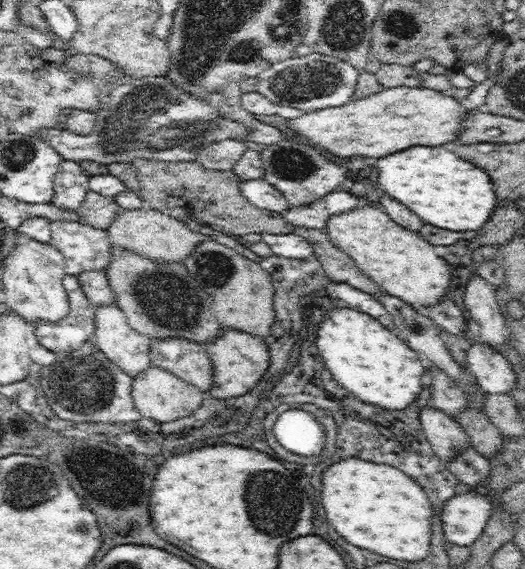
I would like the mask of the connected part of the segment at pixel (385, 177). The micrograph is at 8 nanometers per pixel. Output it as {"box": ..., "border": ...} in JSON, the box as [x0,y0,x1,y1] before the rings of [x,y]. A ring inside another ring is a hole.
{"box":[373,144,499,231],"border":[[[448,144],[431,146],[431,145],[415,145],[405,150],[397,150],[391,152],[387,156],[381,156],[375,164],[375,180],[373,180],[373,188],[385,192],[389,199],[397,200],[399,204],[403,204],[411,214],[419,216],[423,222],[444,228],[445,230],[469,231],[477,230],[483,224],[489,215],[497,208],[499,203],[495,202],[495,196],[491,190],[491,182],[489,177],[485,176],[485,172],[481,172],[479,168],[471,166],[469,162],[457,158]]]}

